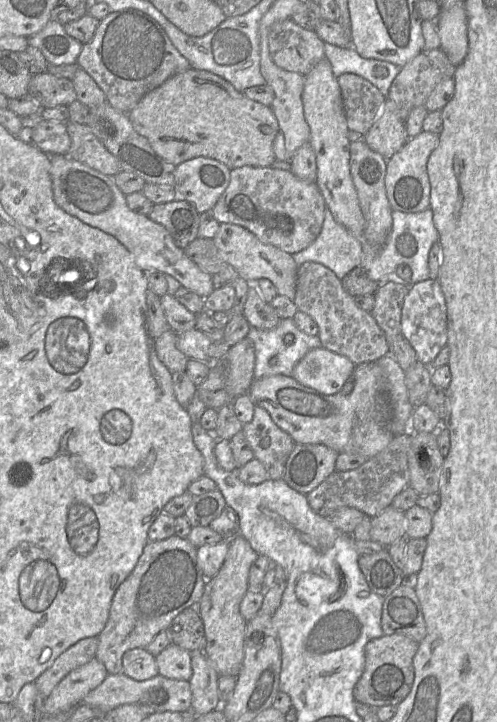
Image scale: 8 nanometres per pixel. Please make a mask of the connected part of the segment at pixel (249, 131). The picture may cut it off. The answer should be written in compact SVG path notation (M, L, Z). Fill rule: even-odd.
M190 68L170 77L127 115L155 153L173 165L195 157L218 160L229 169L270 167L276 161L273 141L280 130L271 108L247 98L225 79L206 70Z

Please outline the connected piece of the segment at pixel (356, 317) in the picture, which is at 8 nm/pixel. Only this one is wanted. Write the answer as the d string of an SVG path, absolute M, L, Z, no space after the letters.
M305 262L298 267L294 303L318 325L321 347L347 357L356 366L376 362L389 354L389 344L371 313L358 307L354 297L345 291L341 280L324 265Z

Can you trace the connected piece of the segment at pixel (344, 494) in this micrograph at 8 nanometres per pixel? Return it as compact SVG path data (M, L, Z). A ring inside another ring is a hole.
M412 431L394 436L391 442L377 455L361 466L348 471L334 471L315 489L306 494L309 506L323 517L330 517L343 507L355 508L373 518L391 506L396 495L409 486L408 454Z

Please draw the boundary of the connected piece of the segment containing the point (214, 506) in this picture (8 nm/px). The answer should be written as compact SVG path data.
M216 489L201 495L194 495L190 506L185 511L190 526L208 526L226 507L222 493Z

